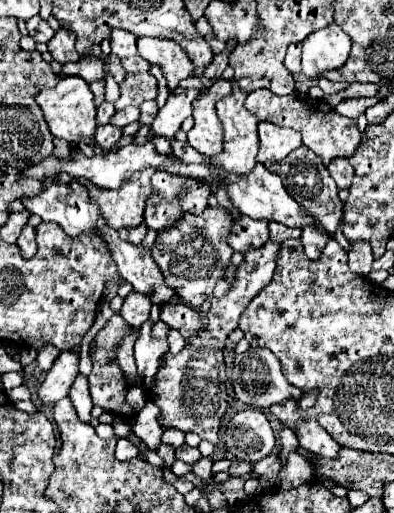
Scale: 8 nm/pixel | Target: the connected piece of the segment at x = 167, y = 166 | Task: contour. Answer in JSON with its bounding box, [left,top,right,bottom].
[21,143,217,193]

